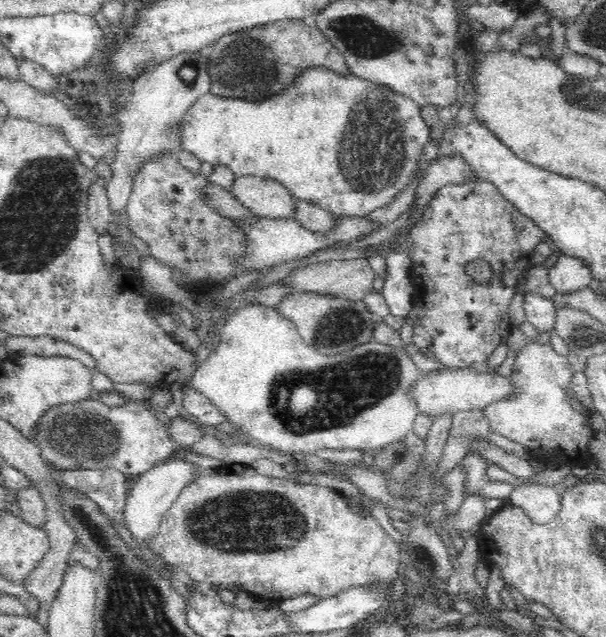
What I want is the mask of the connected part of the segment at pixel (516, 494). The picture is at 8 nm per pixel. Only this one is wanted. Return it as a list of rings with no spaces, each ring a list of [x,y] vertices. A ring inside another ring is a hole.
[[[516,485],[507,502],[521,507],[534,523],[550,523],[561,508],[561,486]]]

